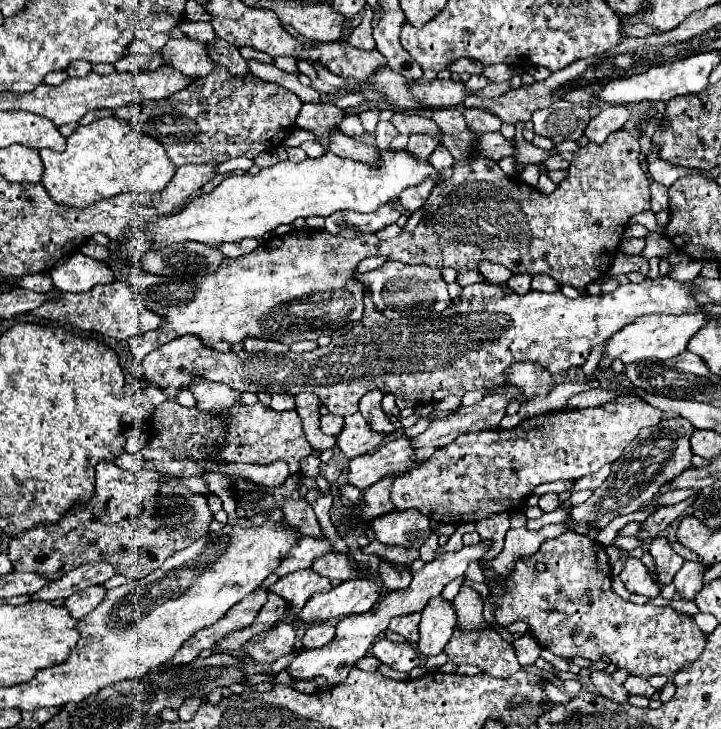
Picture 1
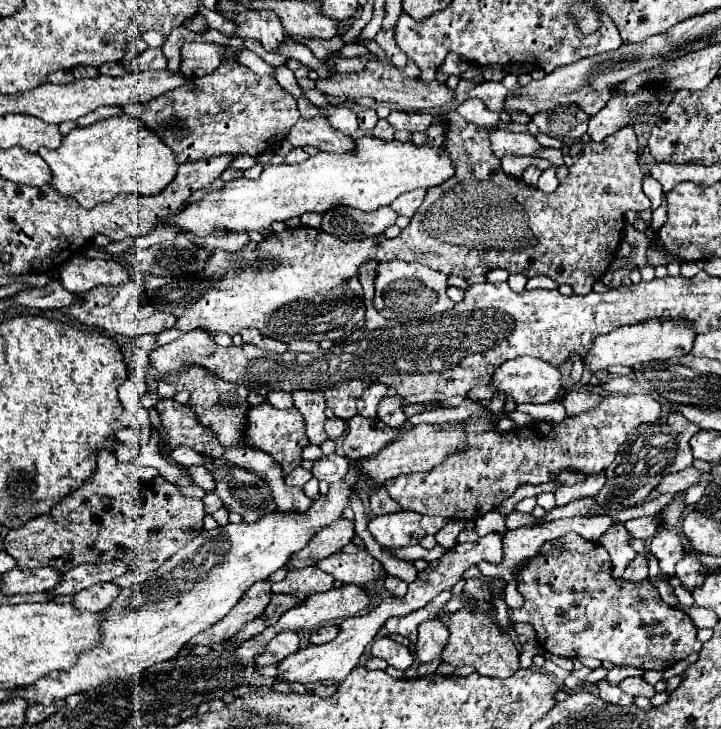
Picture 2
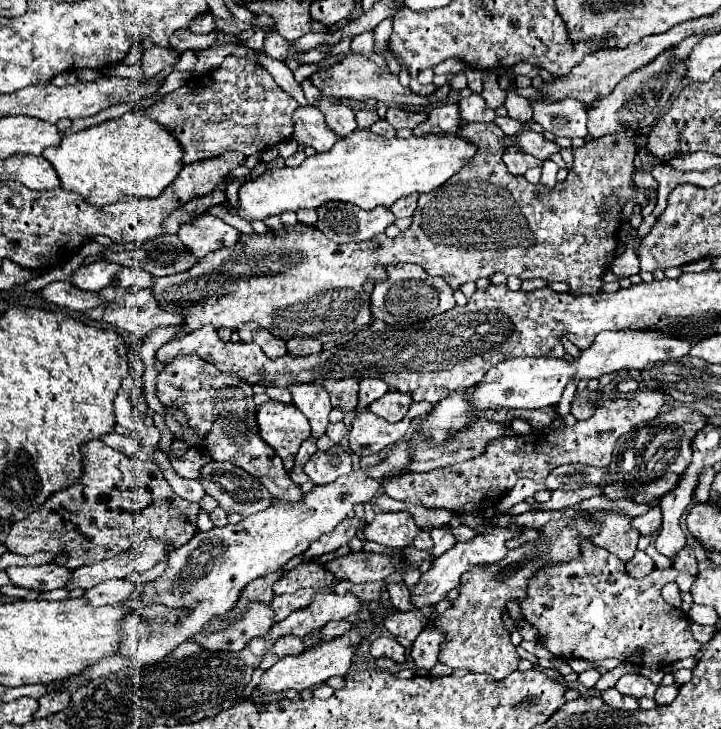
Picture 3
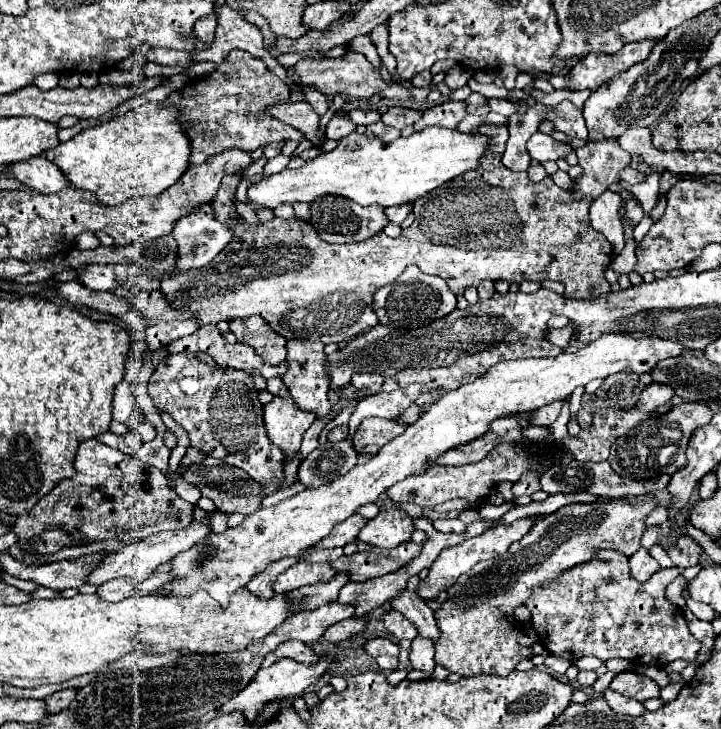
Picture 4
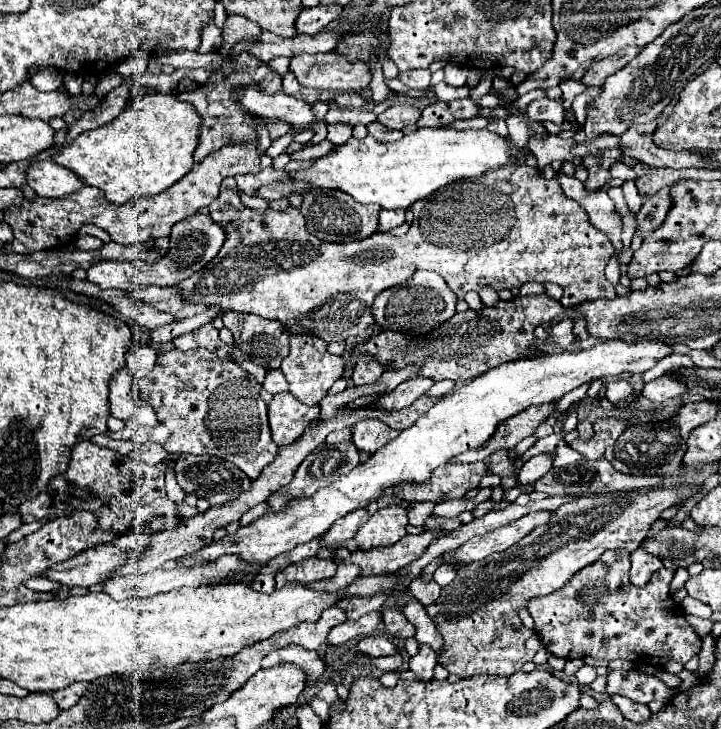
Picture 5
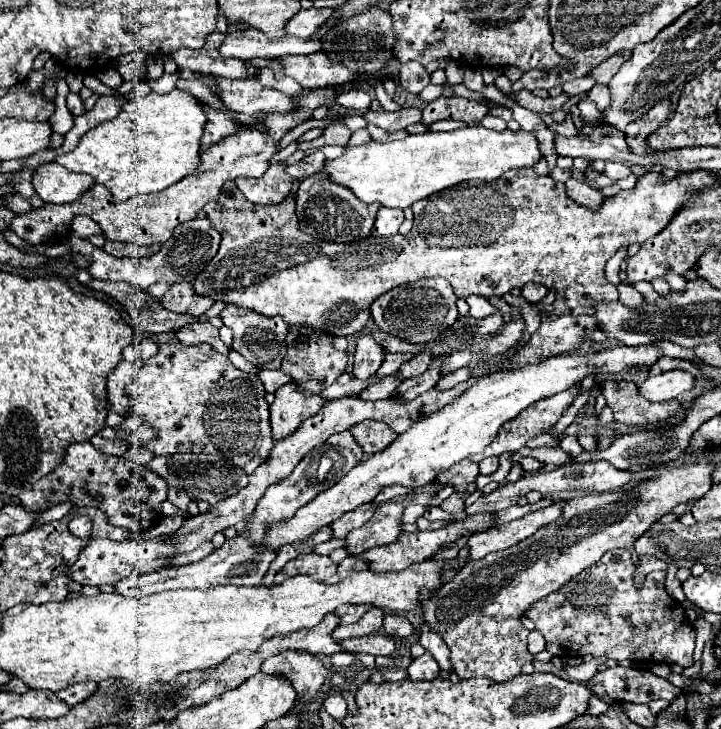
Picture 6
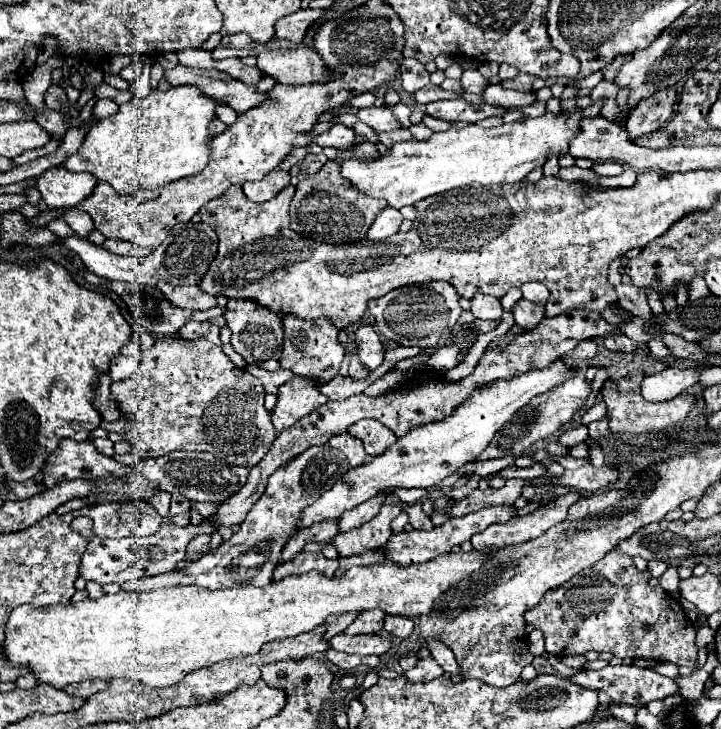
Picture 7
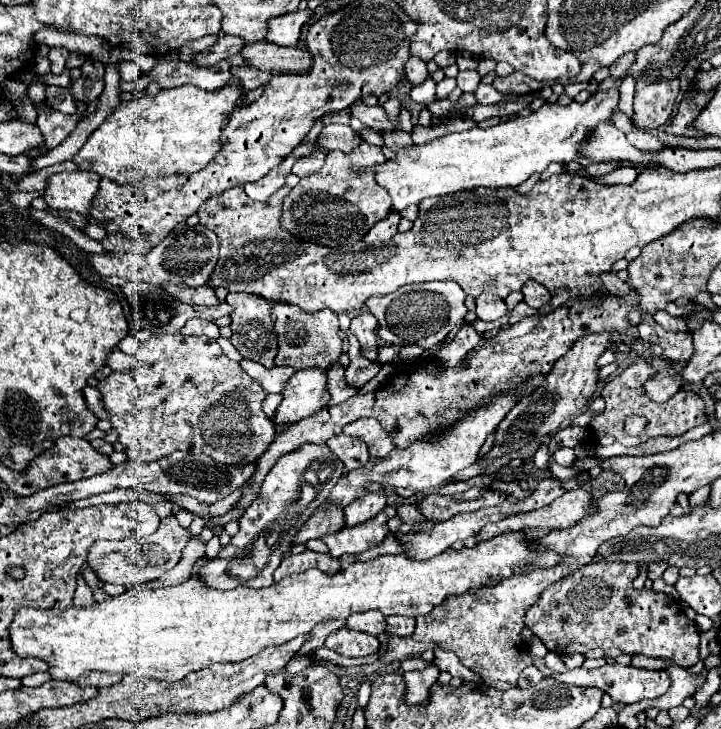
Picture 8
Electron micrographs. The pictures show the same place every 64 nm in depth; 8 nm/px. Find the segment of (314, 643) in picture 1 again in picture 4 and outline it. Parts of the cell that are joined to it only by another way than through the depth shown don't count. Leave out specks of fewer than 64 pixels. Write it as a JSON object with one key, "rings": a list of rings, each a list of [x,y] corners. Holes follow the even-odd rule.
{"rings":[[[348,618],[348,620],[342,620],[342,622],[332,624],[330,628],[326,628],[324,640],[326,640],[326,642],[332,642],[332,644],[338,644],[338,642],[344,642],[344,640],[352,638],[354,634],[366,630],[366,626],[368,626],[368,620]]]}

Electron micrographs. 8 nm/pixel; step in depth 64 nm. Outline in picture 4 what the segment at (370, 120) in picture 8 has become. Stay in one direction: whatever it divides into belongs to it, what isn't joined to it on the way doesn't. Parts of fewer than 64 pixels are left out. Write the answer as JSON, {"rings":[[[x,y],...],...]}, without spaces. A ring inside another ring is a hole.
{"rings":[[[392,106],[392,108],[388,108],[382,114],[382,122],[386,126],[402,130],[404,126],[412,126],[414,122],[418,122],[420,116],[422,116],[422,112],[418,112],[418,110],[410,110],[410,108],[402,108],[402,106]]]}

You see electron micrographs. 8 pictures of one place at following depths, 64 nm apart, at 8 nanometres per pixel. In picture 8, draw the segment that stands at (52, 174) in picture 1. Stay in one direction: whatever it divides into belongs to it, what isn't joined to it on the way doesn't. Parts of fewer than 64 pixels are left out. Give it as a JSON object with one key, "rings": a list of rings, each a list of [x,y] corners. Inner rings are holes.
{"rings":[[[232,78],[232,84],[224,92],[204,92],[202,88],[178,86],[160,90],[156,96],[134,98],[122,102],[88,138],[82,150],[72,158],[78,170],[96,172],[100,178],[108,178],[116,184],[138,184],[144,178],[162,178],[172,174],[190,174],[202,170],[220,150],[220,132],[226,122],[226,116],[236,110],[236,84],[240,78]]]}

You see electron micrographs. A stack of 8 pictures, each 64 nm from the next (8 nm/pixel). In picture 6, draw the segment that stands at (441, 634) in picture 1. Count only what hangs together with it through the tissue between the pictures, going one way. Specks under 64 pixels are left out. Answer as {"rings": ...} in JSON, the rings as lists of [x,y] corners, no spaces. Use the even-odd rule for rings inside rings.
{"rings":[[[424,652],[422,656],[414,658],[408,666],[408,676],[412,680],[434,680],[438,678],[438,672],[440,672],[440,666],[436,664],[430,652]]]}

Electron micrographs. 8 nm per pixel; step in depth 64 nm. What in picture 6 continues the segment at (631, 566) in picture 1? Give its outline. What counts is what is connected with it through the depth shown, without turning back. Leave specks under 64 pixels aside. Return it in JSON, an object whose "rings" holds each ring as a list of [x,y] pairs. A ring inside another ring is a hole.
{"rings":[[[638,556],[638,566],[636,566],[636,574],[634,574],[634,584],[642,586],[644,578],[654,572],[654,570],[666,570],[666,562],[656,558],[656,556]]]}

